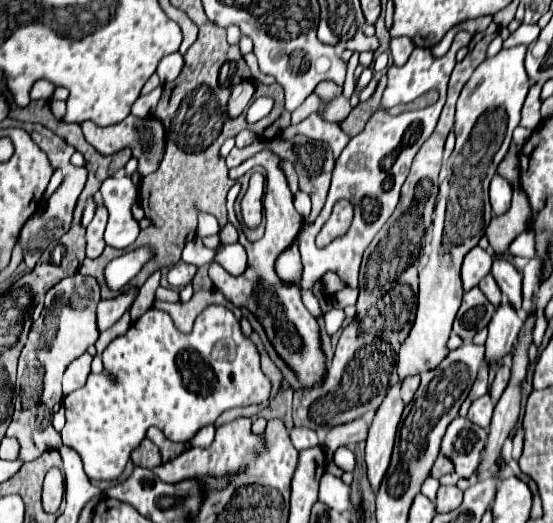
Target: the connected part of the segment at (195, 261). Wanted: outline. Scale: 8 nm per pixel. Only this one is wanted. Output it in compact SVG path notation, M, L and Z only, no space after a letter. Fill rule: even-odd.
M196 237L196 239L188 241L188 245L184 247L184 251L182 251L182 261L184 261L184 263L192 263L192 265L196 265L196 267L210 265L210 263L214 261L214 257L216 257L216 251L218 251L218 249L208 249L208 247L204 247L202 239Z

